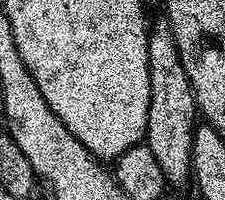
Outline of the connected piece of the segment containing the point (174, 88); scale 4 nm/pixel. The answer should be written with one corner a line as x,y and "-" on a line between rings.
166,17
154,19
147,32
147,55
149,56
149,116
145,145
157,156
161,172
165,172
168,183
183,182
192,177
191,153
193,136
197,125
195,93
189,84
189,72
181,64
181,52
177,52
177,40
173,36

